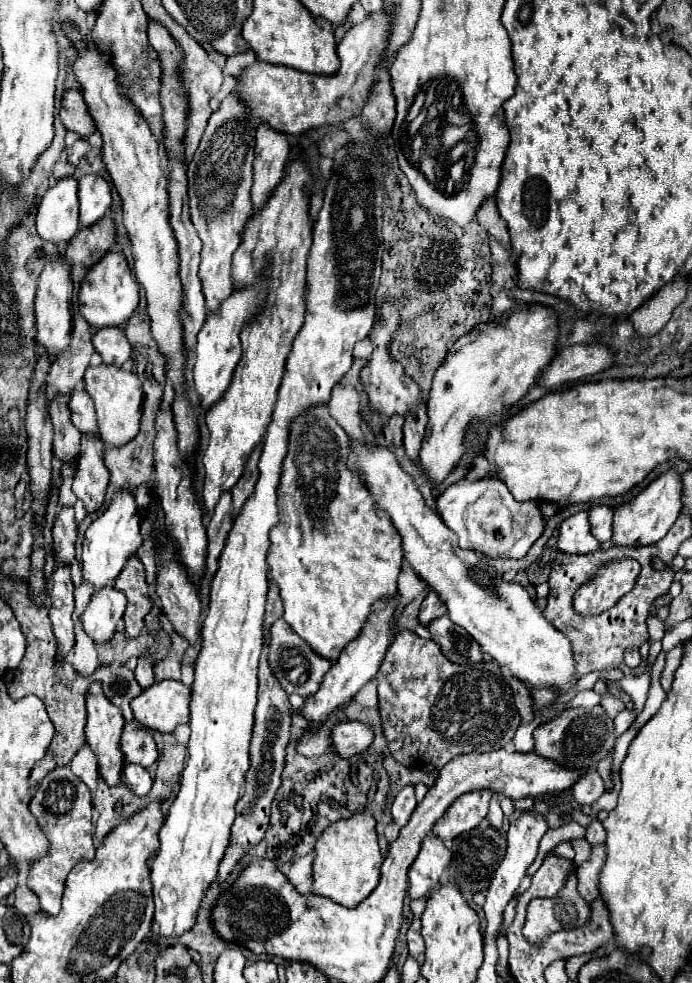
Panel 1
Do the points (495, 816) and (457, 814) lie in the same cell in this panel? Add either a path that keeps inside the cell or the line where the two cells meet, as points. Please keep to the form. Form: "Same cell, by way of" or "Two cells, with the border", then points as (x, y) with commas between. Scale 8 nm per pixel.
Two cells, with the border (485, 821), (485, 818), (487, 817), (489, 811), (491, 798), (493, 797), (494, 793)

